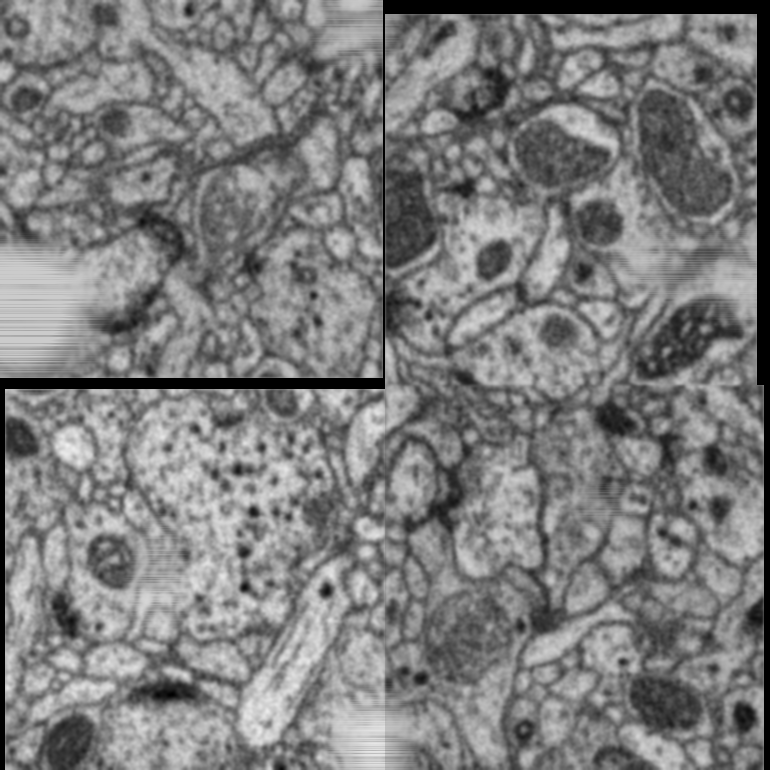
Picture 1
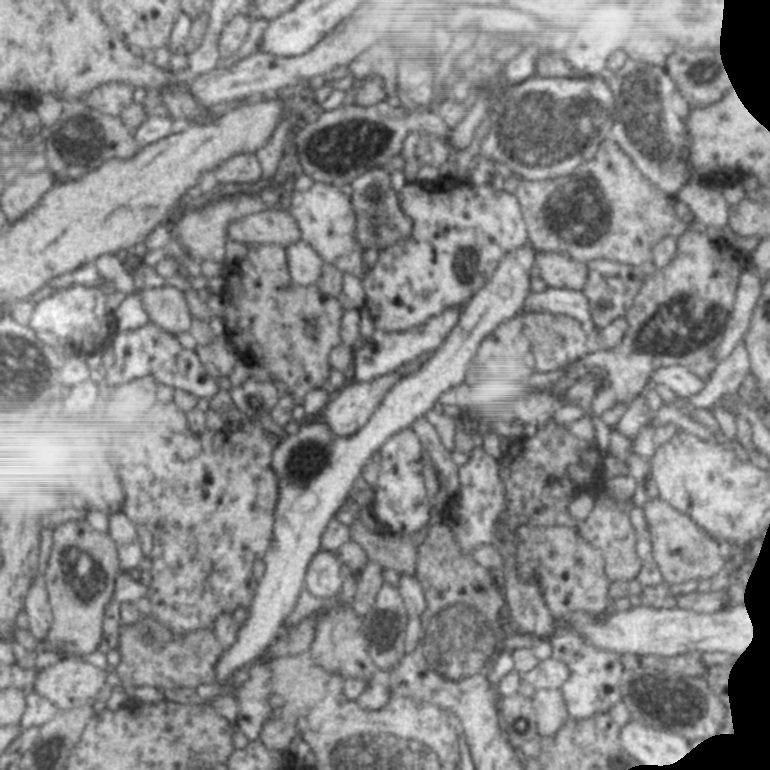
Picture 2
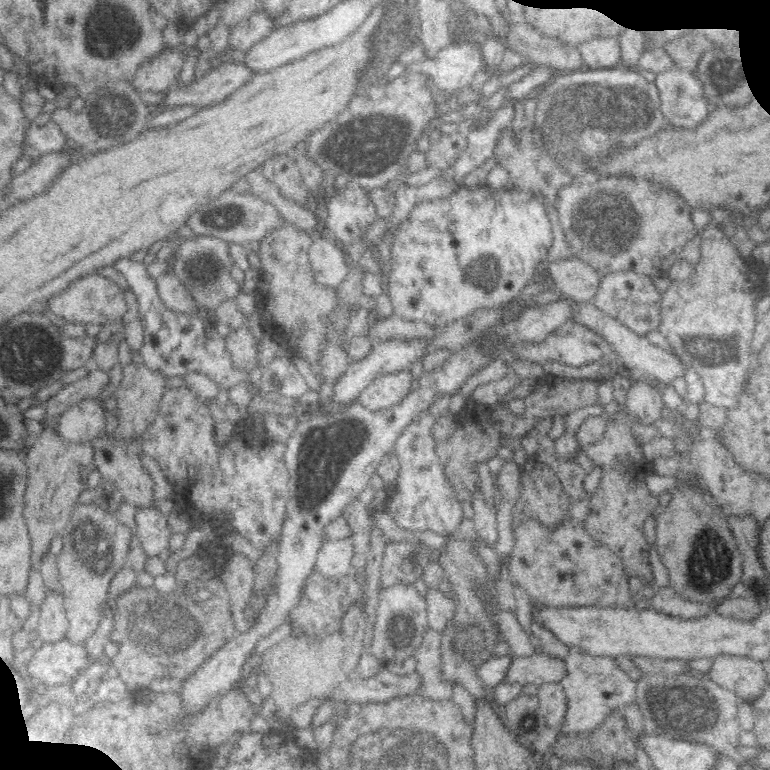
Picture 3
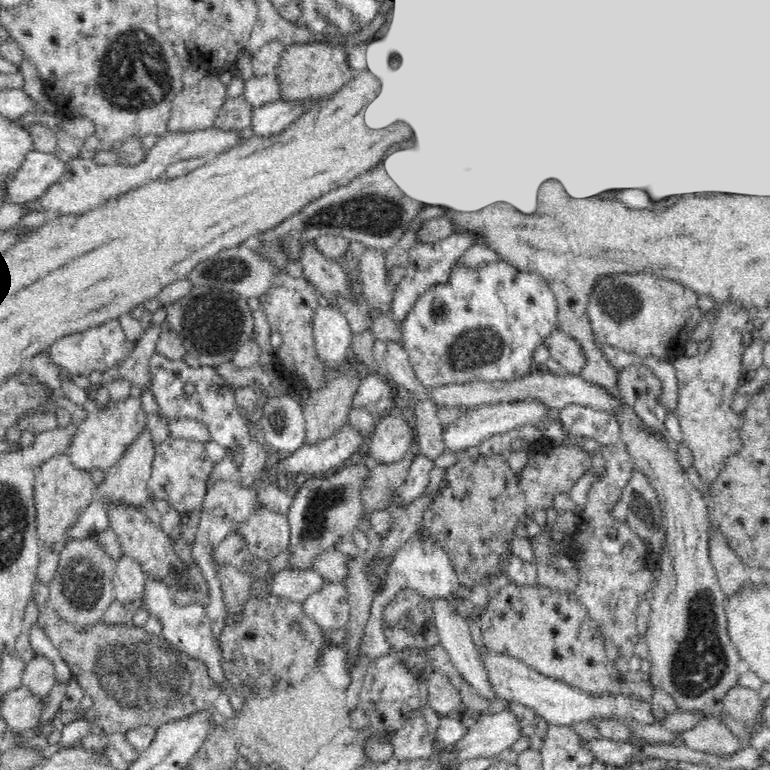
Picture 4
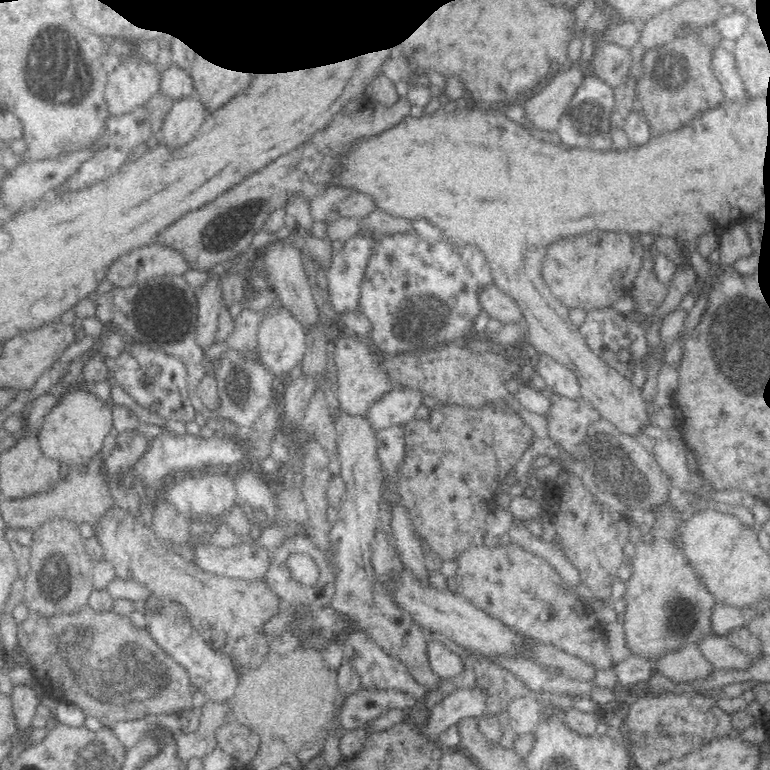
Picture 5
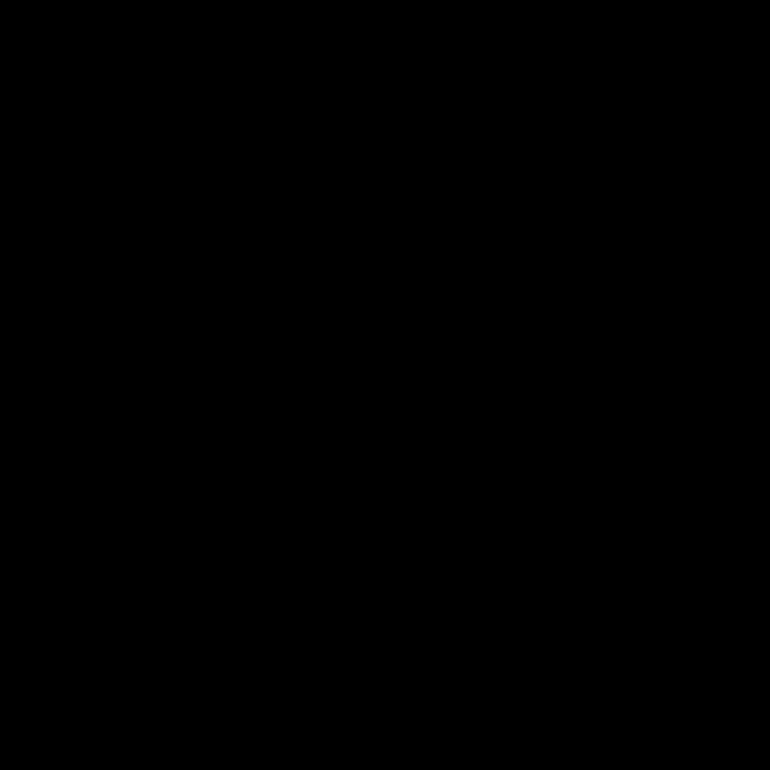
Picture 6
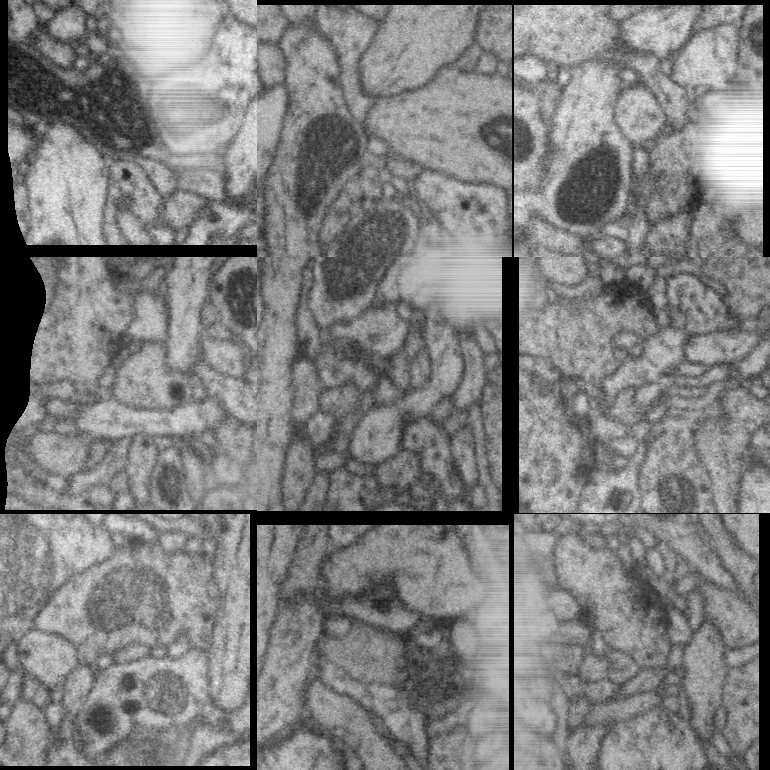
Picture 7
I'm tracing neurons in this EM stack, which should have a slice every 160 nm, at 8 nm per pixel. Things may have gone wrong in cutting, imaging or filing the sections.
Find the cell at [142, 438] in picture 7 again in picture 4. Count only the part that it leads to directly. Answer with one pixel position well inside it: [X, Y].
[83, 590]

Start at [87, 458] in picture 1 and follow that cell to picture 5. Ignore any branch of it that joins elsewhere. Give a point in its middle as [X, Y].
[74, 431]

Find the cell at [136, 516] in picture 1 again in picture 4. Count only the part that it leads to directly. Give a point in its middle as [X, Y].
[187, 630]

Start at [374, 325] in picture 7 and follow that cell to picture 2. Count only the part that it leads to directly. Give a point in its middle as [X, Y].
[305, 266]

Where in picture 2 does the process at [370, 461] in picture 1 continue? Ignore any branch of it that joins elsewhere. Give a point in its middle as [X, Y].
[348, 412]

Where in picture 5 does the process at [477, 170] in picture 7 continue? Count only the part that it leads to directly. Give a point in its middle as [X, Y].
[483, 180]

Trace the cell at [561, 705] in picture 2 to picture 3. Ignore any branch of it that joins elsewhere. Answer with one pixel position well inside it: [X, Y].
[553, 700]

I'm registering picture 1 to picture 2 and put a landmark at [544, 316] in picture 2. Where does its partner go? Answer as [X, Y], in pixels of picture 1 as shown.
[558, 332]

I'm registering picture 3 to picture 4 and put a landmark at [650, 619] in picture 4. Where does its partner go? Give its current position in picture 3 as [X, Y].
[657, 539]

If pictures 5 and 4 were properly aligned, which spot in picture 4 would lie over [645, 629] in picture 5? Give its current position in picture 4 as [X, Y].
[661, 686]

